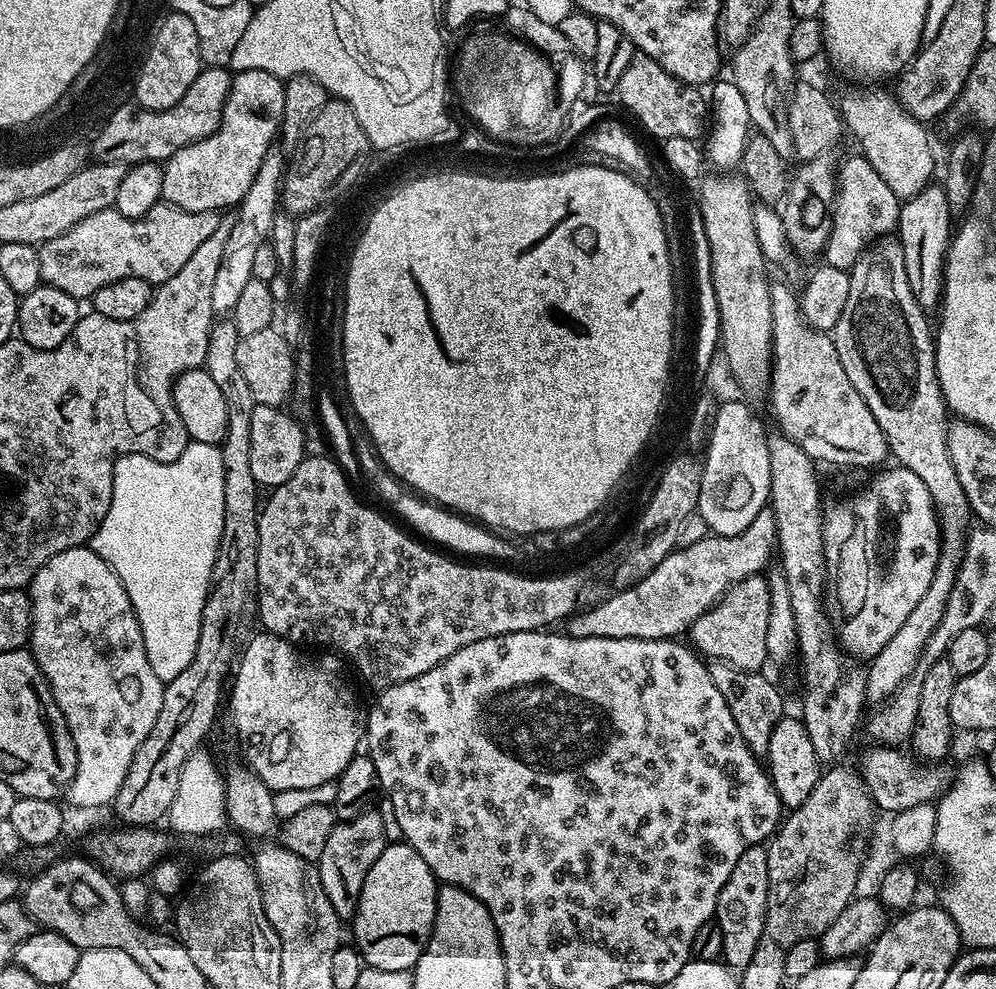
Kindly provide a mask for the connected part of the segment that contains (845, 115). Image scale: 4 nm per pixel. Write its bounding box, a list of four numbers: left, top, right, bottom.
[838,86,938,202]

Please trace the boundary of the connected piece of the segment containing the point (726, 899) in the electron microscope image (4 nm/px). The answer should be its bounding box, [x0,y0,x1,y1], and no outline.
[714,846,768,970]

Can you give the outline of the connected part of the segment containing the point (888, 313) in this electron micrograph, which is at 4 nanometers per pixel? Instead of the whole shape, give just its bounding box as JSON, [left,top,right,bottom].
[830,238,973,702]

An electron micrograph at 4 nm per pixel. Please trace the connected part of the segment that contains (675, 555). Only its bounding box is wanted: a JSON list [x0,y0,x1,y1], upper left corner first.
[566,507,777,640]

